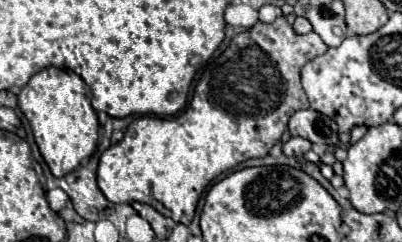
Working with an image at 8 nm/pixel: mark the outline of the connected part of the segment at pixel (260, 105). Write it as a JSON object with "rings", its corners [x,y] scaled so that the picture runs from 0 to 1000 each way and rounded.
{"rings":[[[689,70],[679,95],[639,95],[585,145],[565,202],[500,285],[475,426],[455,467],[435,483],[336,483],[326,500],[311,566],[251,640],[241,698],[246,781],[281,839],[366,839],[400,888],[470,930],[495,814],[540,723],[570,707],[600,665],[669,640],[674,607],[714,533],[719,483],[739,450],[769,442],[769,409],[749,360],[749,277],[803,227],[813,202],[818,194],[779,128],[764,145],[729,136],[729,112],[709,70]]]}

